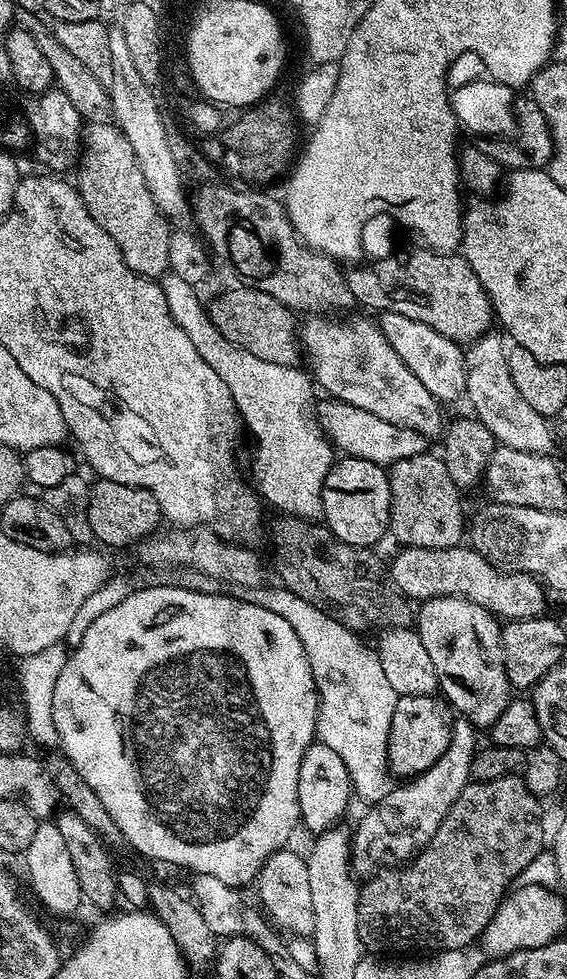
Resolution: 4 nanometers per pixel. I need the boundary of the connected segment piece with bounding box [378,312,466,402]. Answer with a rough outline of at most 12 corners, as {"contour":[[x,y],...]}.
{"contour":[[381,312],[394,354],[441,402],[465,395],[461,345]]}

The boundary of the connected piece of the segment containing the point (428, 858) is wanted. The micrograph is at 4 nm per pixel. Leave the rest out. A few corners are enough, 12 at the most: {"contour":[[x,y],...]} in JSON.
{"contour":[[523,775],[467,784],[360,888],[376,954],[464,950],[545,851]]}

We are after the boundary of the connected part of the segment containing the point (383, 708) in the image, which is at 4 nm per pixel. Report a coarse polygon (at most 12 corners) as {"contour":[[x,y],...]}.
{"contour":[[283,586],[236,588],[306,650],[330,746],[361,805],[394,787],[380,653]]}

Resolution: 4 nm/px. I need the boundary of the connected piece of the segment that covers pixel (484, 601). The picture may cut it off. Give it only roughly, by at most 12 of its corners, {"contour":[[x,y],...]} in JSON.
{"contour":[[404,546],[409,601],[465,596],[505,621],[545,615],[545,589],[470,546]]}

